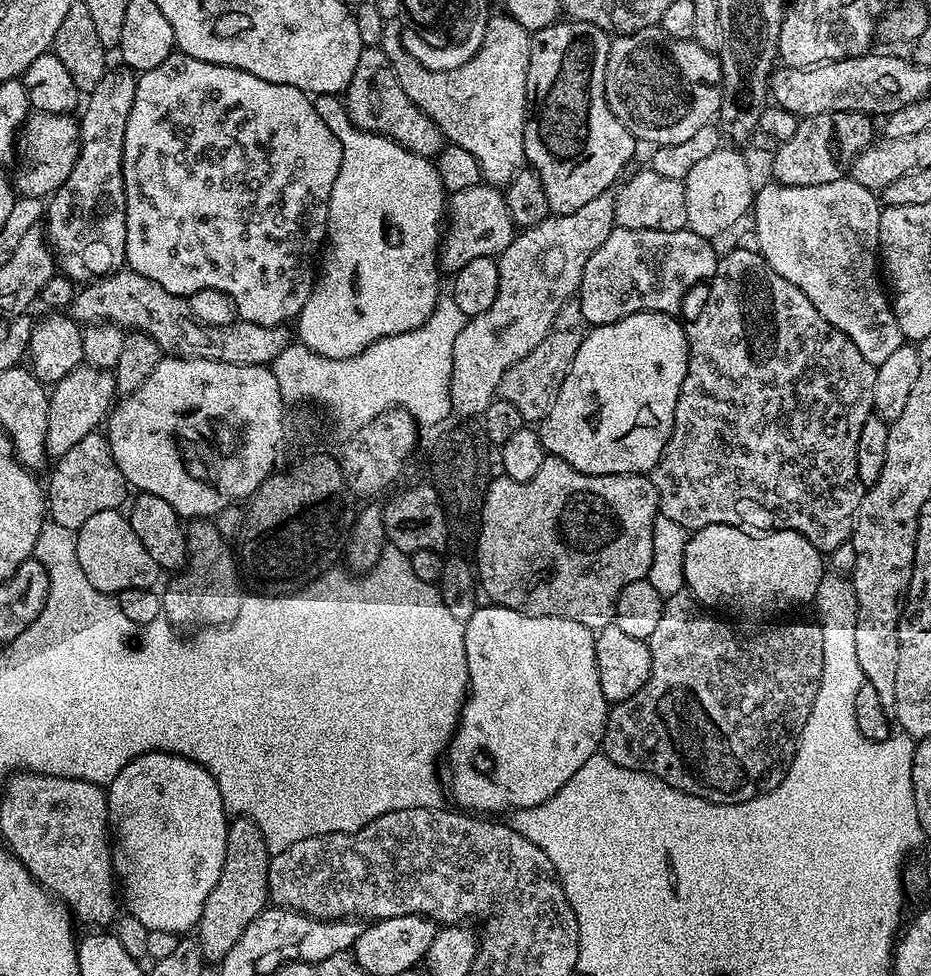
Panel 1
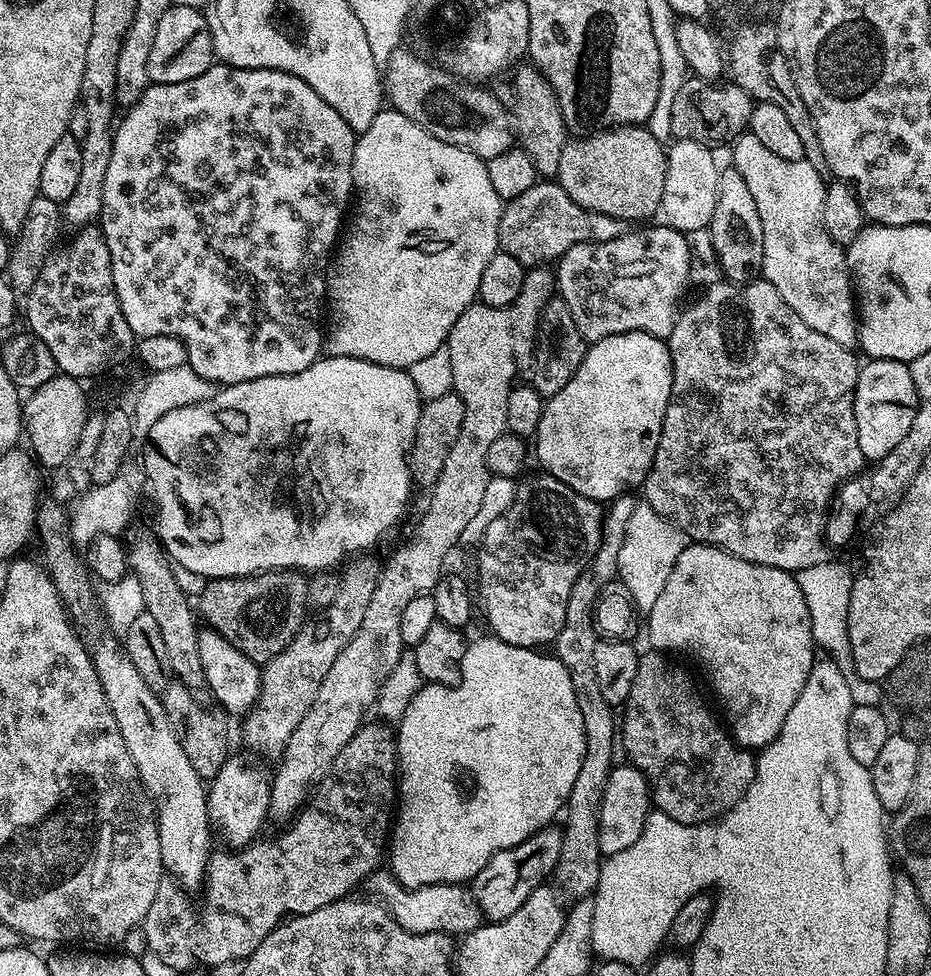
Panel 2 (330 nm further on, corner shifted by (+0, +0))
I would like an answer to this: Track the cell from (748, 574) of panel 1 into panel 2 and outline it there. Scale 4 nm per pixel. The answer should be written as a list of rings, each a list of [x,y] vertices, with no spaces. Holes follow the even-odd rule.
[[[692,542],[678,554],[678,562],[674,562],[674,570],[670,570],[670,578],[666,578],[666,586],[646,613],[646,620],[653,649],[664,654],[685,652],[704,663],[717,694],[732,707],[730,735],[740,747],[763,750],[778,738],[782,722],[798,702],[814,663],[810,610],[806,610],[806,598],[802,598],[793,573],[746,562],[721,548]]]

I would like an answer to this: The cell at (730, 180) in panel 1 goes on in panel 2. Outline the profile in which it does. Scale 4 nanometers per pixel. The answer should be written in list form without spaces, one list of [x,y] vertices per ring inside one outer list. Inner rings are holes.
[[[676,140],[673,148],[667,149],[666,186],[662,190],[660,212],[664,216],[663,223],[679,232],[693,234],[709,227],[714,214],[714,206],[718,198],[718,178],[721,165],[712,157],[713,149],[706,144]]]

